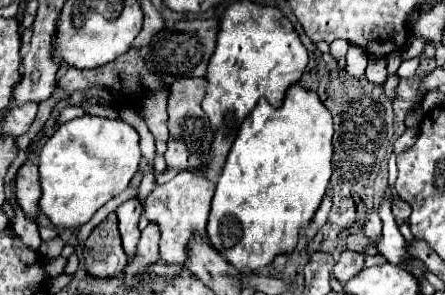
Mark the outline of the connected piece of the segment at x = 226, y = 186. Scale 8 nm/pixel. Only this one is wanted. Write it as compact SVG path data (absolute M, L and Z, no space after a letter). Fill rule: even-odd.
M293 84L285 92L283 106L273 108L261 98L259 106L243 120L239 134L217 180L209 214L209 236L213 246L241 272L253 272L273 262L277 254L287 254L297 246L299 230L319 208L331 178L333 118L317 92Z

